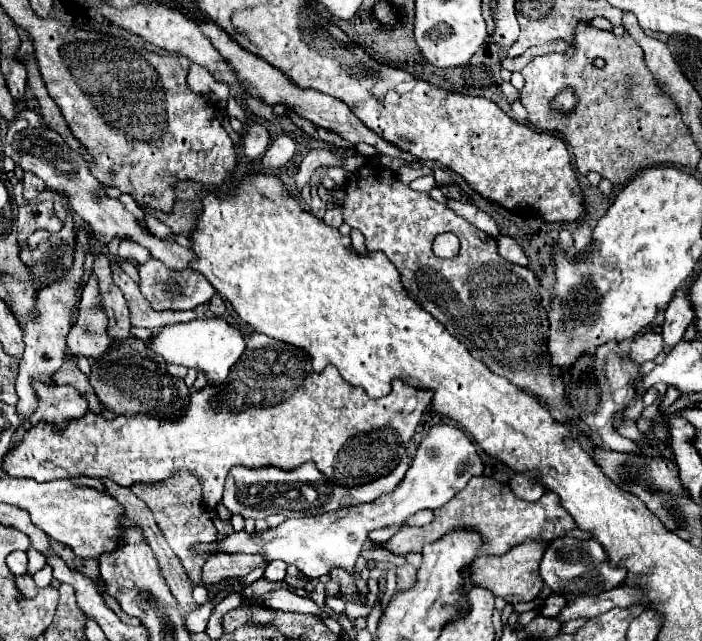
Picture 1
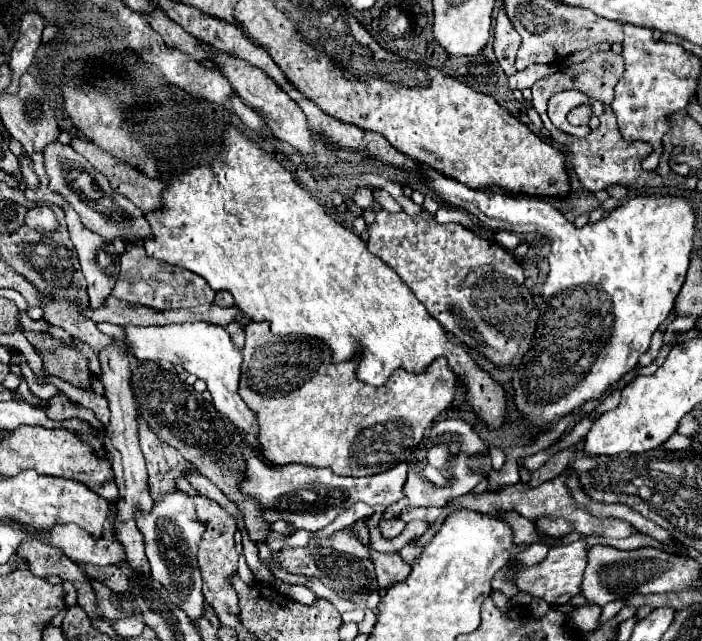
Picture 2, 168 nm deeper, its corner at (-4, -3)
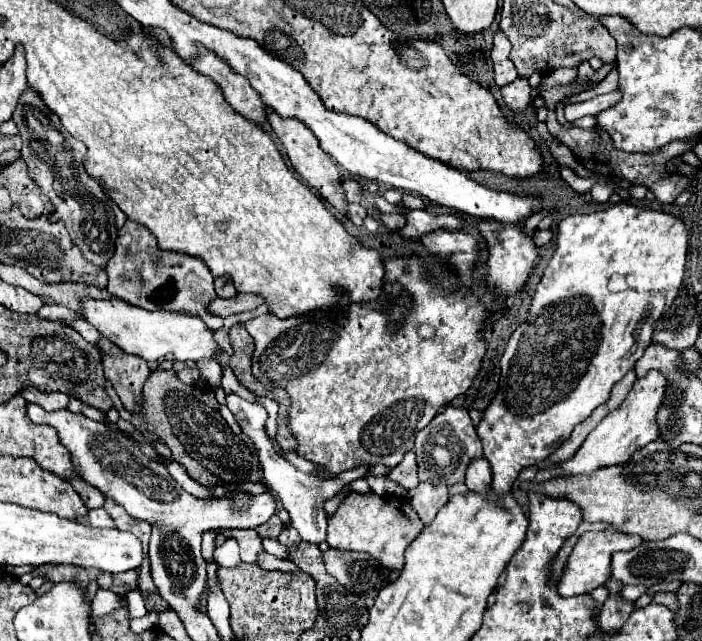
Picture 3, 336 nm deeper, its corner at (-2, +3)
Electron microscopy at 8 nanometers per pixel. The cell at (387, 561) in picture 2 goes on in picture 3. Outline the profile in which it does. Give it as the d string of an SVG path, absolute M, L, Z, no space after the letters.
M348 492L336 512L326 516L328 520L328 544L336 550L354 550L368 552L378 558L390 570L402 570L406 546L420 534L424 528L414 506L406 498L382 498L374 492L358 494Z

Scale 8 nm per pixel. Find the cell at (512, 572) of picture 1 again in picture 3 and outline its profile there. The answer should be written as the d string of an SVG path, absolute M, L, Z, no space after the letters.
M606 528L606 530L600 530L600 532L584 532L578 538L578 544L574 546L574 552L570 554L570 558L566 562L562 582L558 584L558 592L562 596L578 596L578 594L592 592L594 588L602 586L604 582L608 582L612 578L612 554L620 552L620 550L622 552L632 550L640 544L642 544L642 538L622 534L616 528Z

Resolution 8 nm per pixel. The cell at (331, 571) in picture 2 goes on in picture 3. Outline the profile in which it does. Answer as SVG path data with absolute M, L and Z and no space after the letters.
M330 548L324 552L326 570L338 578L338 582L354 592L376 598L378 592L390 584L390 570L364 552L340 552Z

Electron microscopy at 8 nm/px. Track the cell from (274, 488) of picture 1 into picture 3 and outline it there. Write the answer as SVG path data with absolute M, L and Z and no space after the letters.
M408 452L408 454L406 454L406 458L404 458L398 466L394 466L386 478L394 480L394 482L398 482L398 484L400 484L400 486L404 486L406 490L416 488L416 486L420 484L416 454L414 454L414 452Z

